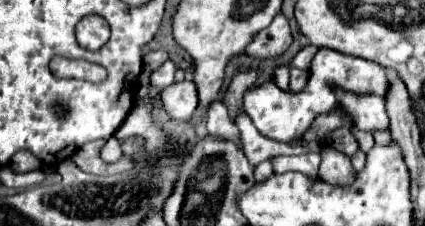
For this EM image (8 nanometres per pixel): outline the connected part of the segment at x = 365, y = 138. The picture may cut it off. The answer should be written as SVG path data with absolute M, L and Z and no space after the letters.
M352 126L352 134L356 136L356 140L358 140L362 152L368 152L368 148L374 146L374 138L372 138L370 132L362 132L362 130L356 130L356 128Z

